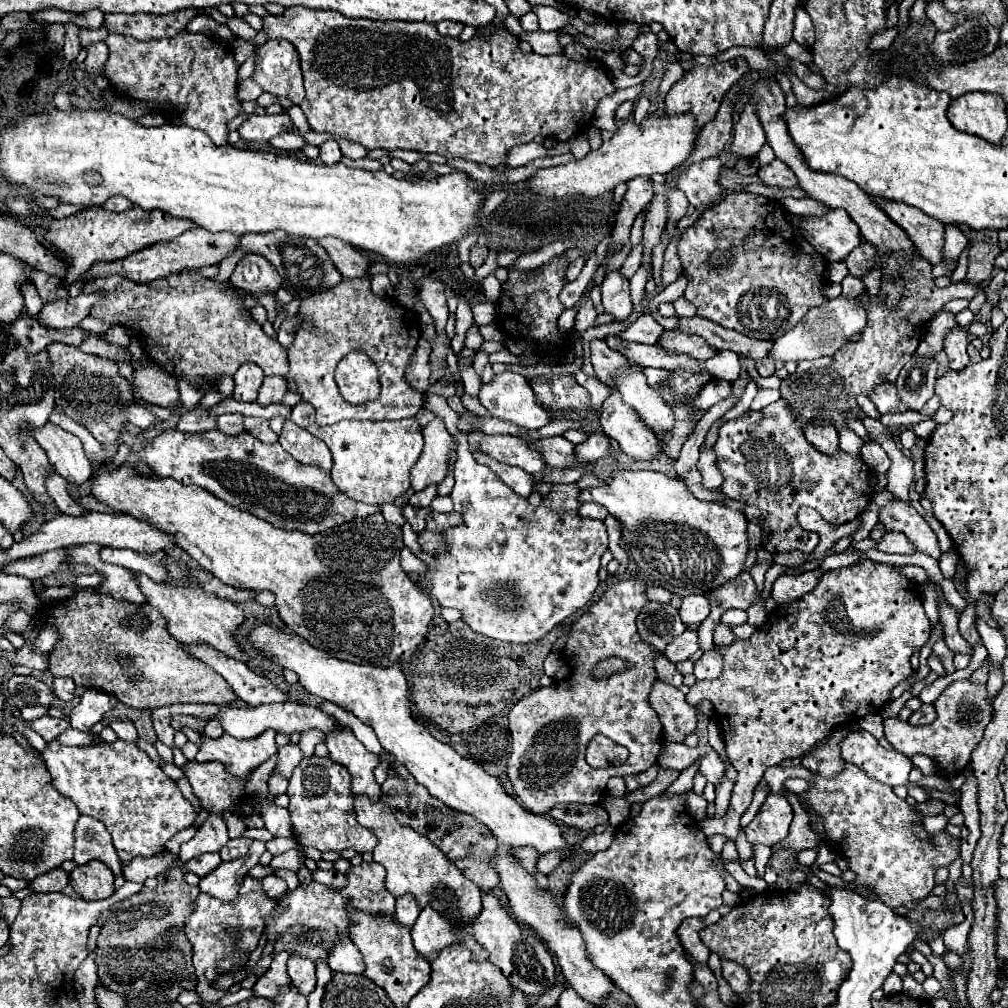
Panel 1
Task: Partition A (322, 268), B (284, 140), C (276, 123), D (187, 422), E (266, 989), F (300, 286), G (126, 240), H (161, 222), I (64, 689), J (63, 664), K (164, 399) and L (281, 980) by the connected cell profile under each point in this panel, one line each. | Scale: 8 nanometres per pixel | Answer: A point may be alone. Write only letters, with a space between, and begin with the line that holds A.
A F
B
C
D
E L
G H
I
J
K

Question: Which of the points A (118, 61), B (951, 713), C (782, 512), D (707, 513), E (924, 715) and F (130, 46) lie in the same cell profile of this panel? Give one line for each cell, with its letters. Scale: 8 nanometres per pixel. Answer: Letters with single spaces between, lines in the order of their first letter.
A F
B
C
D
E

